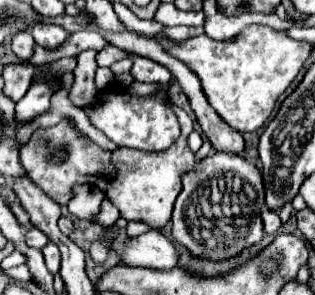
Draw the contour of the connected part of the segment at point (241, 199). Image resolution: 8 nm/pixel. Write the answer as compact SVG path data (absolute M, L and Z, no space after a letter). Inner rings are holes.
M215 152L213 156L207 156L201 162L197 162L193 170L183 174L181 184L183 184L183 190L177 196L171 224L173 224L175 240L183 244L193 256L211 258L211 260L231 258L231 256L237 256L243 248L261 242L263 222L259 214L265 204L265 192L263 192L261 172L251 162L235 154ZM211 200L217 200L221 208L221 216L215 216L215 214L199 216L199 206L203 208L203 204L207 206L207 202ZM223 206L231 208L231 216L223 214Z

